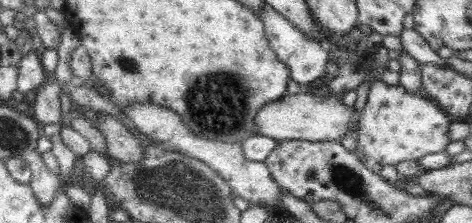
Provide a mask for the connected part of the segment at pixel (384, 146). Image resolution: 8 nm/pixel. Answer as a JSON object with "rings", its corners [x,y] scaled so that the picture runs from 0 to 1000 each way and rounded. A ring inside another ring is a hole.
{"rings":[[[811,359],[790,363],[784,386],[778,462],[761,511],[761,578],[756,641],[765,650],[763,682],[784,731],[803,740],[837,740],[850,722],[875,722],[911,686],[943,677],[956,637],[949,605],[951,565],[958,538],[913,448],[867,417],[850,381],[824,381]]]}

